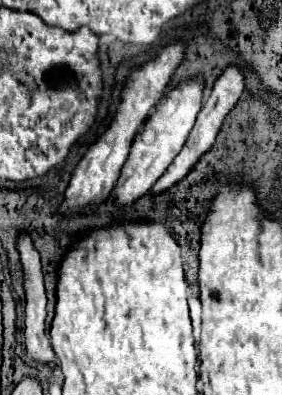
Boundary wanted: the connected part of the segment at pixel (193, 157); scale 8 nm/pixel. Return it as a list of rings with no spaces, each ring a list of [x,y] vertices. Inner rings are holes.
[[[234,63],[228,65],[228,67],[224,69],[224,73],[216,79],[212,91],[210,91],[210,97],[206,99],[202,111],[198,113],[196,125],[194,125],[194,129],[192,129],[192,133],[190,133],[186,145],[184,145],[182,151],[176,155],[176,159],[174,159],[172,165],[166,169],[166,173],[158,179],[158,183],[152,187],[152,193],[162,193],[164,189],[172,187],[172,185],[178,183],[184,175],[190,173],[190,169],[196,165],[196,161],[198,161],[198,159],[200,159],[200,157],[214,145],[214,139],[216,139],[216,135],[218,135],[218,129],[220,129],[224,117],[234,109],[234,105],[236,105],[236,101],[240,99],[244,87],[246,87],[246,81],[244,81],[244,69],[238,67],[238,65],[234,65]]]

